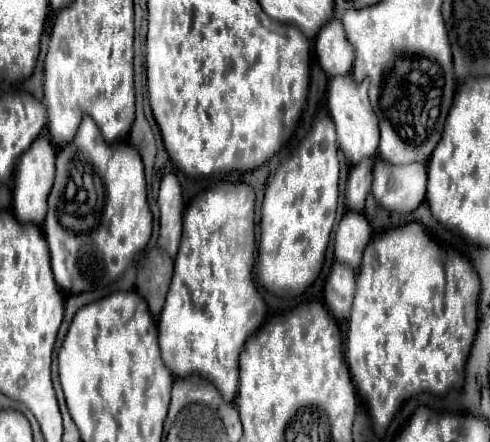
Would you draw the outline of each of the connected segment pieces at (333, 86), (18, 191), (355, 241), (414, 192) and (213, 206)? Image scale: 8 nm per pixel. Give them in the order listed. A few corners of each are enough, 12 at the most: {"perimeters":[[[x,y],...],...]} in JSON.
{"perimeters":[[[333,77],[327,107],[347,163],[375,157],[367,81]],[[39,135],[15,165],[13,211],[41,225],[55,177],[55,147]],[[347,211],[335,233],[335,259],[357,269],[371,239],[363,213]],[[377,159],[371,191],[389,211],[409,213],[427,193],[427,161]],[[215,183],[183,213],[159,317],[177,377],[233,401],[265,319],[255,191]]]}

